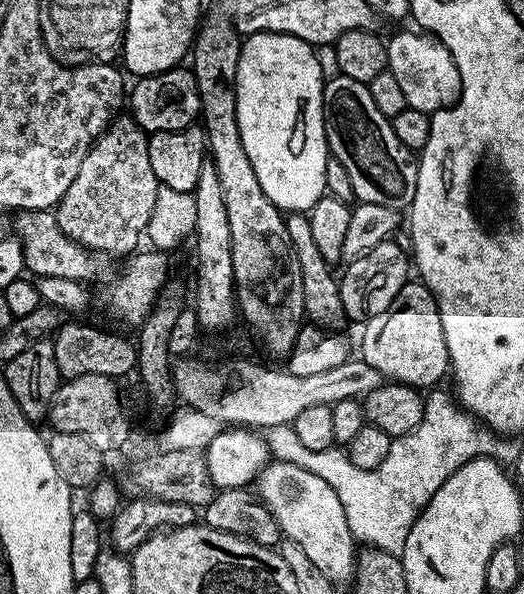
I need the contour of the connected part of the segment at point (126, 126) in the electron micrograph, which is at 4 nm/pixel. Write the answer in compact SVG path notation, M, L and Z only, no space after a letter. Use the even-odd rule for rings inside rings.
M121 114L109 123L109 127L102 132L101 137L93 143L89 153L83 158L83 166L79 166L79 174L75 174L75 182L71 182L71 186L67 186L67 194L63 194L61 203L55 209L57 224L63 230L63 234L67 234L67 238L71 238L76 244L88 250L93 254L106 254L105 252L114 252L122 258L128 257L130 254L138 251L139 245L143 237L146 235L148 220L152 217L152 211L155 210L156 192L158 190L158 182L155 178L155 170L151 170L151 154L149 153L149 136L137 124L132 115Z

